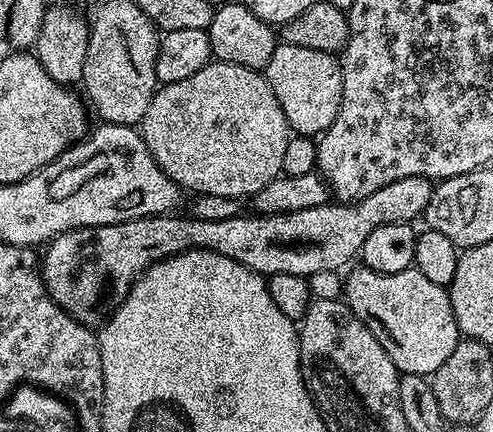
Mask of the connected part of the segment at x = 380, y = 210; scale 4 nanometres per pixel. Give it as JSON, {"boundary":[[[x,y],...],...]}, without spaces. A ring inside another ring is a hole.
{"boundary":[[[405,176],[405,180],[393,180],[393,184],[377,188],[373,196],[365,196],[360,202],[301,208],[288,214],[247,212],[225,220],[160,216],[77,228],[46,243],[41,254],[43,283],[51,299],[66,314],[95,328],[111,317],[116,304],[125,301],[140,274],[155,262],[164,262],[187,250],[212,250],[264,276],[289,272],[289,276],[310,279],[313,272],[339,272],[346,262],[360,257],[365,236],[373,228],[411,224],[416,221],[414,218],[422,219],[427,213],[432,189],[432,179]]]}

